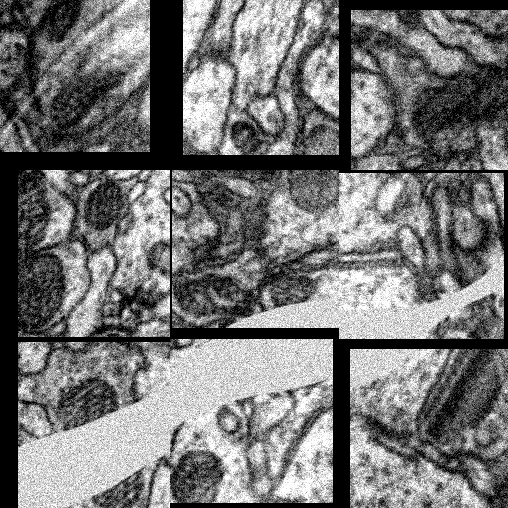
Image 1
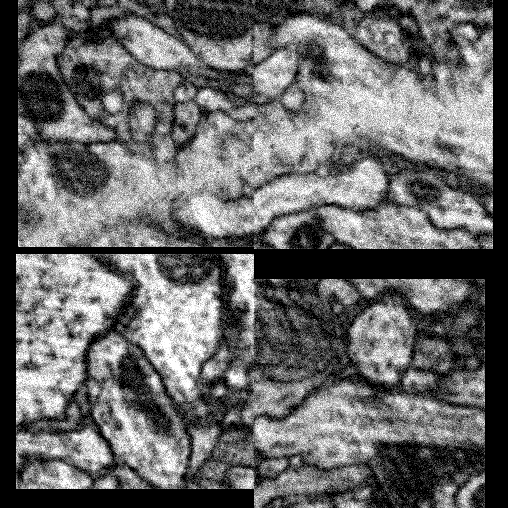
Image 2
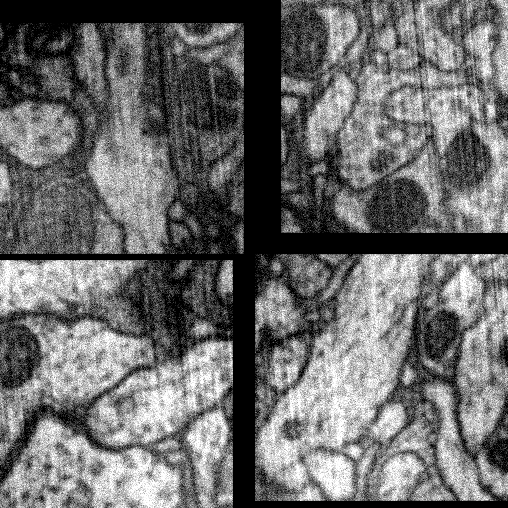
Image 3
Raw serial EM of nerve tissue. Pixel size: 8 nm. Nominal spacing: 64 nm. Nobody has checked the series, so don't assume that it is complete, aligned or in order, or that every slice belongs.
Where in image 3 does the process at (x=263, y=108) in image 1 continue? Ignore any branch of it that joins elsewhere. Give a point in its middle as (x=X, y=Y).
(x=0, y=192)

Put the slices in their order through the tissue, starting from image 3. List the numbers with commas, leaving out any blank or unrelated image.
3, 2, 1

